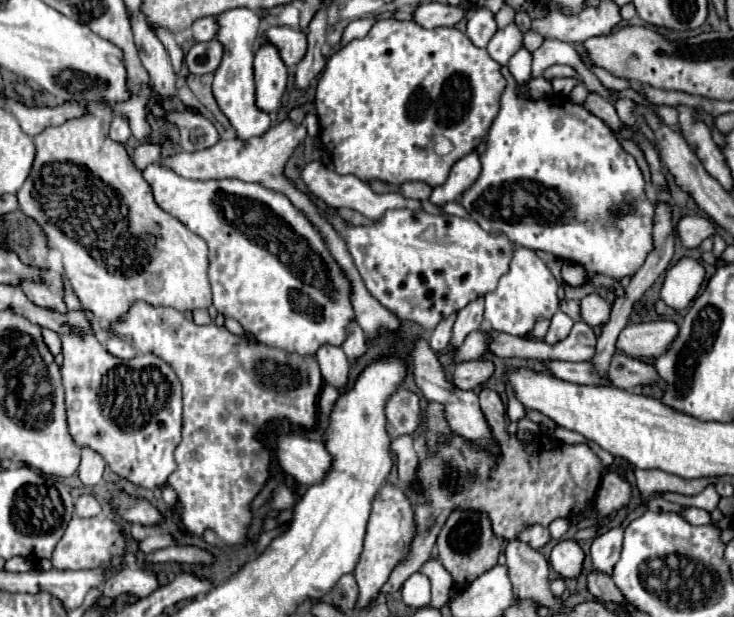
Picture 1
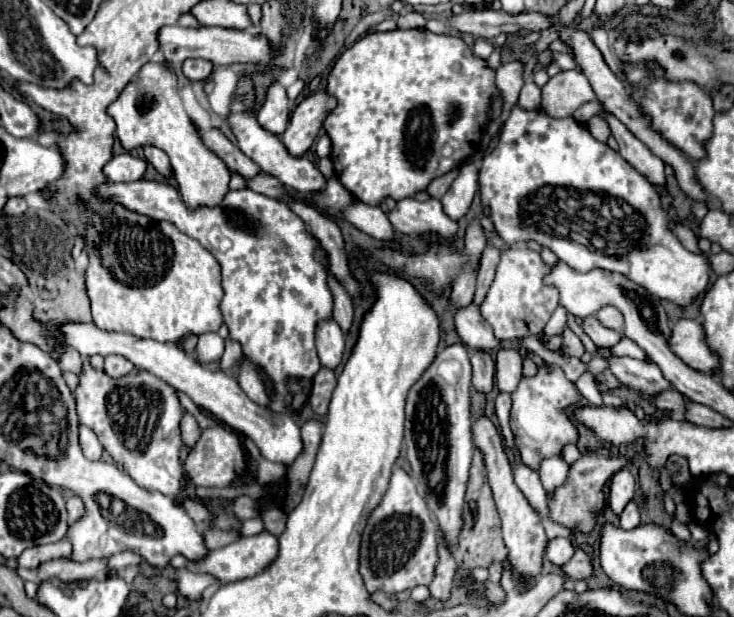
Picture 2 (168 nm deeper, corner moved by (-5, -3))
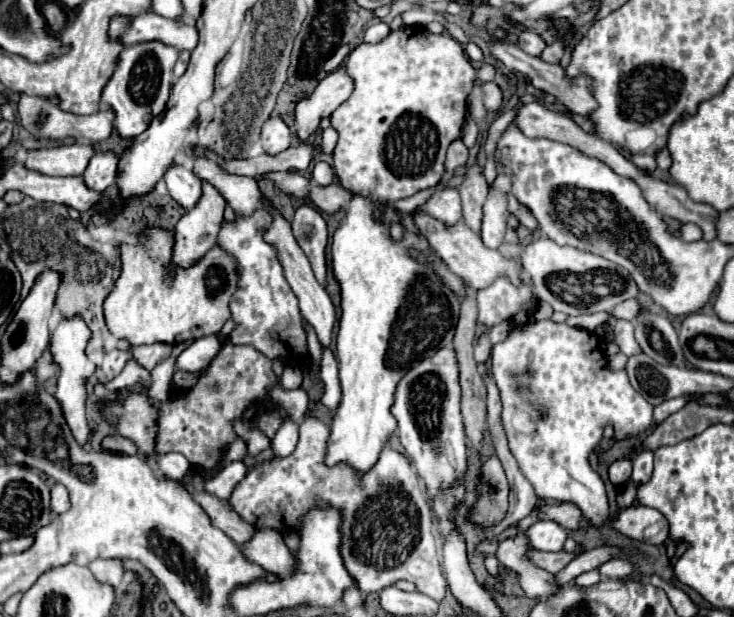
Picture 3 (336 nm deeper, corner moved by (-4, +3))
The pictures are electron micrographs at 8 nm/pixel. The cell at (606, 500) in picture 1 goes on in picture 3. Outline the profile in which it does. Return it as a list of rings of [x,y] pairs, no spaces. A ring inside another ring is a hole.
[[[616,459],[610,467],[608,467],[608,477],[610,481],[620,487],[624,485],[628,479],[630,479],[630,473],[632,473],[632,461],[630,459]]]

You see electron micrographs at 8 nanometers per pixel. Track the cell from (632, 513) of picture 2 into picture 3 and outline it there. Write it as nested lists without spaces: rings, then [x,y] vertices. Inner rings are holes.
[[[644,449],[638,453],[638,457],[634,459],[634,471],[632,471],[632,479],[636,485],[646,483],[652,475],[652,451]]]

